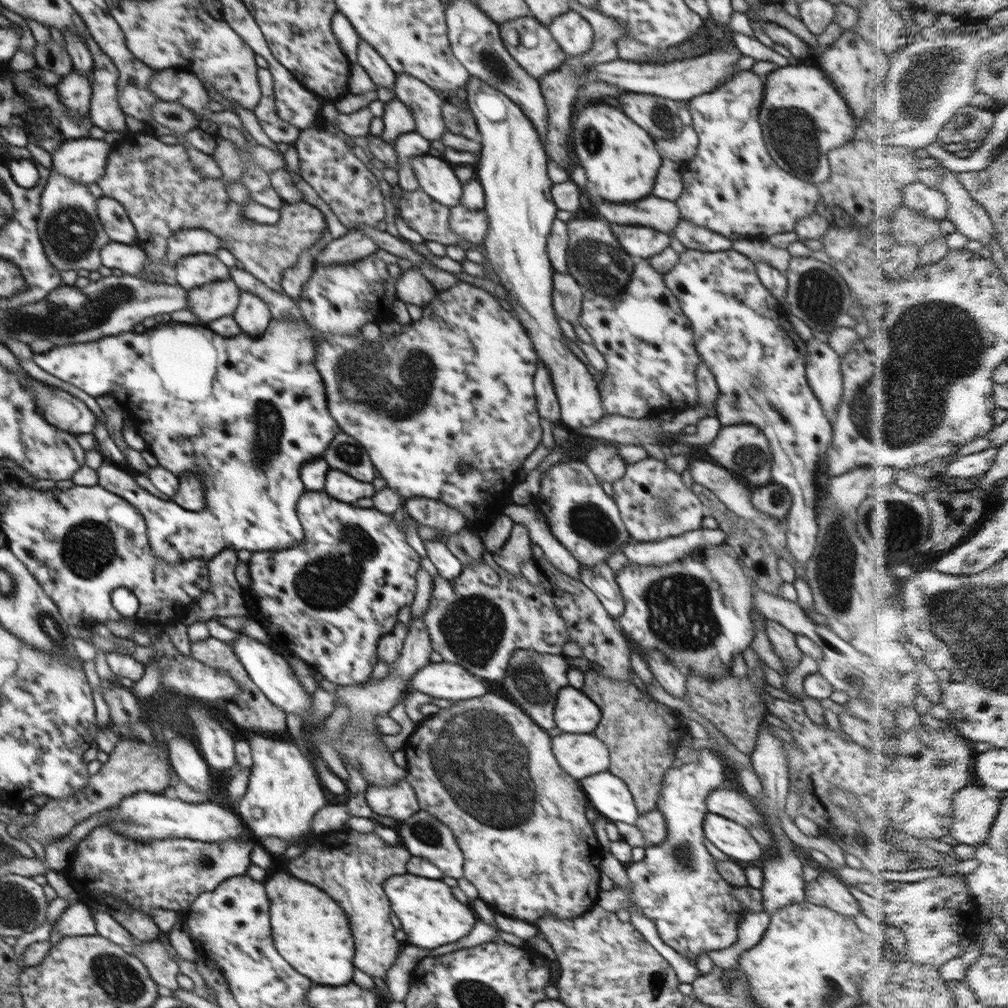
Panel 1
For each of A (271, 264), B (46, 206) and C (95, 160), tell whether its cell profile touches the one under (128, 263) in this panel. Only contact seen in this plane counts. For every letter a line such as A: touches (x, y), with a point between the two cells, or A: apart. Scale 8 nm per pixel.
A: touches (146, 257)
B: touches (99, 251)
C: apart

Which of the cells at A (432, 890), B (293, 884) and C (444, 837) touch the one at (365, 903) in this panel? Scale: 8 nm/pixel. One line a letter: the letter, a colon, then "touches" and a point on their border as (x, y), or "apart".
A: touches (384, 890)
B: touches (337, 903)
C: touches (407, 849)

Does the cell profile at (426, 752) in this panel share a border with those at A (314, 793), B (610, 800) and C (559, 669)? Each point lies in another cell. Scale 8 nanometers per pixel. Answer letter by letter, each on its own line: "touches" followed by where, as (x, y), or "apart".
A: apart
B: touches (582, 790)
C: touches (525, 713)

